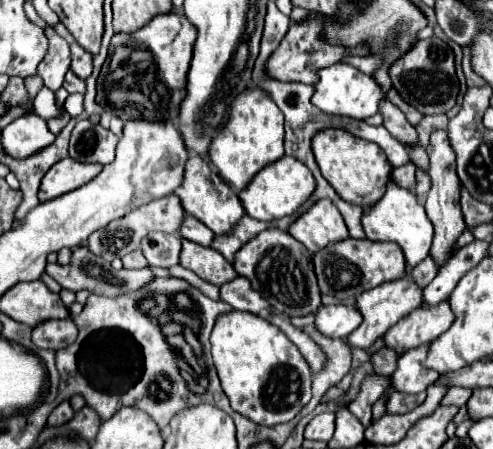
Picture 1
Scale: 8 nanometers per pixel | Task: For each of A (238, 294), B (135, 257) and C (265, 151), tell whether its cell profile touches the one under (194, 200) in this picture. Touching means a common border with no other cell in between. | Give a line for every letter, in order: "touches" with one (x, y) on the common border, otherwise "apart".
A: apart
B: apart
C: touches (221, 176)

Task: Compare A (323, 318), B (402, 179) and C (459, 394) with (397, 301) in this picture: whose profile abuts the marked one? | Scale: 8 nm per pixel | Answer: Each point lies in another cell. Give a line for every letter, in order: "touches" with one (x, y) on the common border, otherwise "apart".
A: touches (359, 324)
B: apart
C: apart

